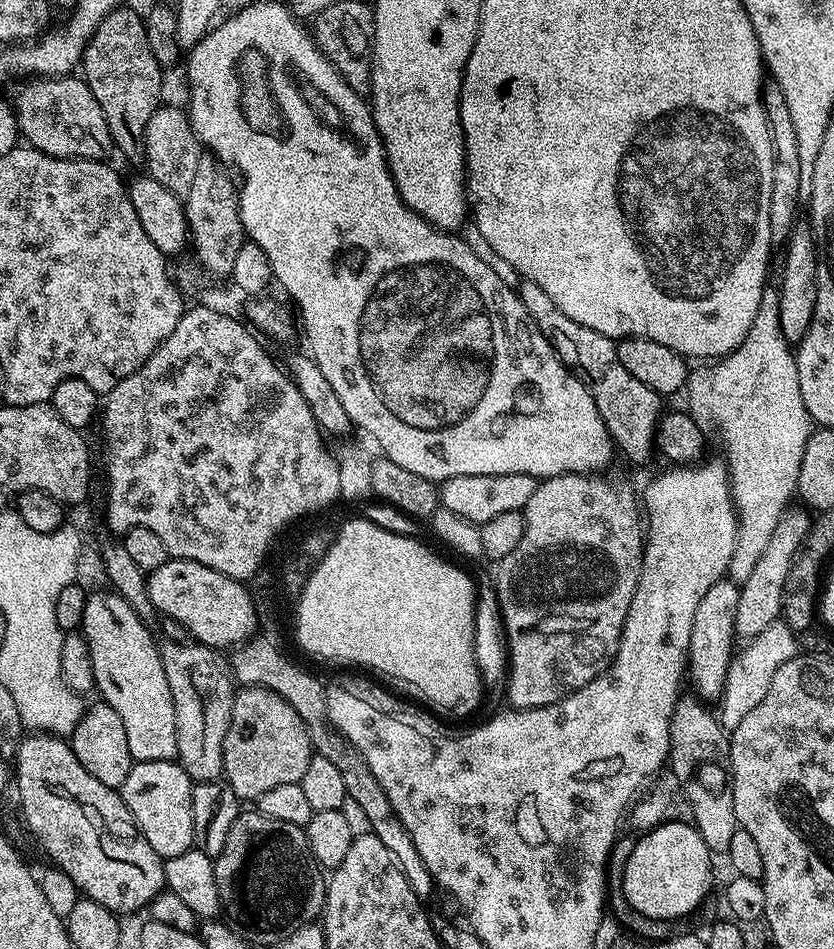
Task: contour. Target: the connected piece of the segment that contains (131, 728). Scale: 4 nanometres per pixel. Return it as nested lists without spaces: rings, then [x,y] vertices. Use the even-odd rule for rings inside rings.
[[[115,590],[107,591],[93,591],[89,595],[80,623],[94,662],[95,691],[100,692],[99,699],[122,718],[133,761],[176,760],[174,698],[170,694],[170,682],[166,682],[158,643],[139,614]]]

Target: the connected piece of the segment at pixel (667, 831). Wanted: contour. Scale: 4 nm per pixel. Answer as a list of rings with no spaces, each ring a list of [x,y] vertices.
[[[672,820],[643,833],[635,843],[624,874],[624,901],[629,909],[646,918],[671,922],[690,915],[707,898],[714,875],[713,853],[702,842],[696,827],[683,820]]]

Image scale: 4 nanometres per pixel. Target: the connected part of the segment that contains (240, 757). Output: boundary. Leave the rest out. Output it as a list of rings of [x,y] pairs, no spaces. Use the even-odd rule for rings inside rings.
[[[244,686],[232,697],[232,713],[230,726],[224,743],[224,774],[223,779],[234,790],[236,797],[242,802],[259,801],[266,790],[274,790],[274,786],[299,784],[302,774],[306,774],[306,766],[310,766],[310,758],[314,755],[312,739],[308,728],[298,718],[298,710],[286,702],[274,690]]]

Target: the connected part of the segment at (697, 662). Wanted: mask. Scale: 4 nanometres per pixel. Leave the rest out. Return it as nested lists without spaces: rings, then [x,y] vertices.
[[[725,578],[714,582],[710,590],[698,602],[698,610],[694,613],[694,622],[690,626],[690,646],[686,661],[687,679],[692,679],[695,695],[705,702],[719,701],[724,692],[726,674],[730,670],[730,662],[734,655],[732,643],[737,643],[736,611],[740,590],[731,580]]]

